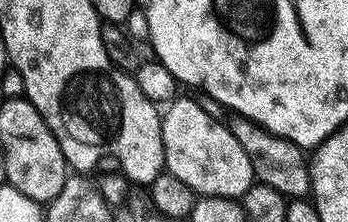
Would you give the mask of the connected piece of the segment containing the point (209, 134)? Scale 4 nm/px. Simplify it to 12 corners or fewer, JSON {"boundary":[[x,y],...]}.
{"boundary":[[175,97],[165,169],[195,195],[241,199],[256,182],[225,121]]}

